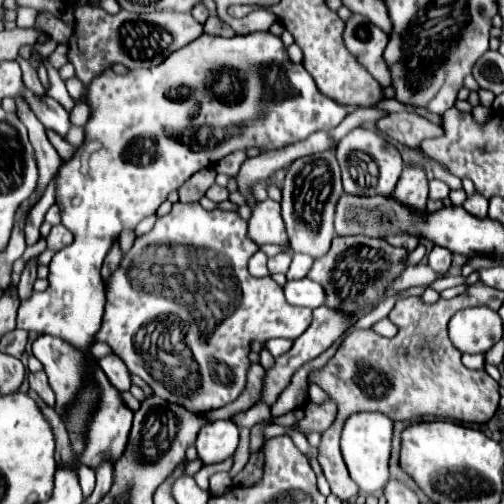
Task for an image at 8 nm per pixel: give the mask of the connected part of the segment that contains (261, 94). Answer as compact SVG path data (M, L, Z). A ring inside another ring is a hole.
M272 32L250 34L250 46L248 42L242 44L242 38L244 36L236 36L232 42L226 38L226 46L218 46L216 36L202 34L188 46L172 52L152 70L132 70L126 76L108 70L90 84L86 102L92 108L92 116L86 124L86 140L68 162L62 162L56 190L62 224L74 232L74 242L52 258L48 288L44 292L32 292L32 296L20 304L16 318L18 328L58 336L80 350L90 366L96 366L90 346L96 344L96 330L100 330L106 302L100 268L122 230L134 230L140 220L156 214L172 190L180 188L198 170L214 166L230 152L248 150L252 146L260 146L262 150L280 148L304 140L316 130L334 128L356 110L356 106L340 106L320 94L308 70L302 64L290 62L286 46ZM146 138L154 140L154 150L142 146Z

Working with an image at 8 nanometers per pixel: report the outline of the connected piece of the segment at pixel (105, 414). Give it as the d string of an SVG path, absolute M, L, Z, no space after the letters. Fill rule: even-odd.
M96 368L96 378L100 382L100 388L102 388L102 398L100 398L100 408L98 412L94 414L92 418L92 424L88 426L88 440L86 440L86 450L82 454L82 464L94 468L102 456L106 452L106 456L114 462L120 458L120 454L124 452L124 446L126 446L126 440L128 440L128 432L130 432L130 426L132 426L132 410L128 410L124 406L124 402L120 400L120 392L108 382L108 378L104 376L104 372L100 368Z

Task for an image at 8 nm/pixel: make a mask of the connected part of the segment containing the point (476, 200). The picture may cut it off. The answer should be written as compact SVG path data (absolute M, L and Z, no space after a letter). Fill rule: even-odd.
M474 192L472 196L468 196L462 204L462 208L466 212L470 212L472 216L478 216L478 218L484 218L486 212L488 212L488 198L484 198L480 192Z

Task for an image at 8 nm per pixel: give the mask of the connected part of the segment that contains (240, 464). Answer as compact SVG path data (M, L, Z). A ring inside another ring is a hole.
M243 428L240 433L238 448L234 453L234 464L229 472L230 477L234 478L246 465L250 457L250 429Z

